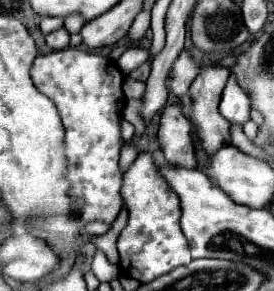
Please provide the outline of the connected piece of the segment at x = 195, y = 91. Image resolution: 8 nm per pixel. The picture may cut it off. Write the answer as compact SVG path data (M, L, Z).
M205 61L201 73L195 77L195 81L191 83L191 89L189 89L191 101L193 101L193 103L191 103L191 117L189 117L189 119L191 119L191 123L193 123L193 127L195 127L197 139L201 141L203 151L205 151L207 155L213 155L215 151L219 151L221 147L225 147L225 145L231 143L231 135L229 135L231 123L229 123L223 115L219 115L219 109L217 109L227 79L229 79L229 71L227 71L227 69L215 67L211 61Z

